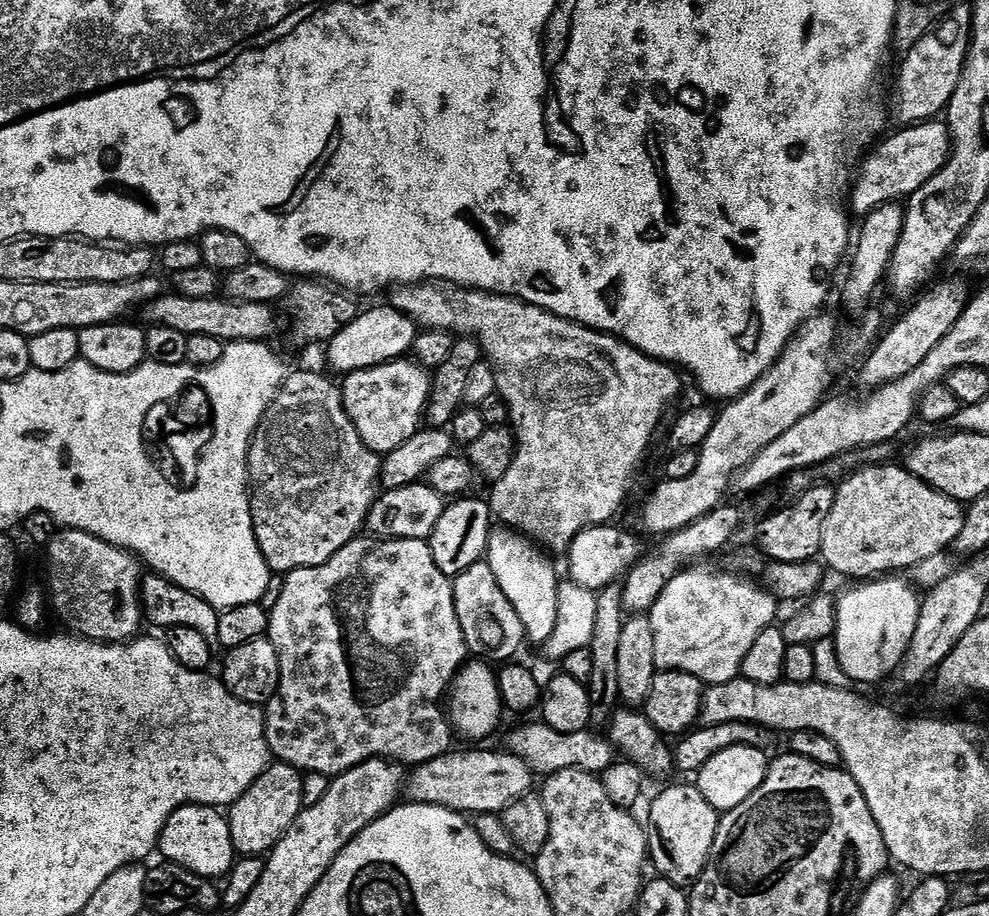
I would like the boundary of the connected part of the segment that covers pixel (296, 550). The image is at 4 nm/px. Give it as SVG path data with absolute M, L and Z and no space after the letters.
M295 372L284 377L280 393L275 396L271 406L266 410L266 414L261 418L260 425L252 435L252 444L248 448L248 482L252 502L252 525L258 546L262 550L269 568L276 574L287 574L299 568L322 566L327 560L334 558L334 554L338 554L338 550L342 550L342 546L357 539L367 525L368 512L378 495L378 481L382 476L381 457L365 446L358 430L354 430L354 422L350 422L350 418L342 410L341 401L337 397L336 400L332 397L336 392L335 386L326 377L319 376L316 372Z

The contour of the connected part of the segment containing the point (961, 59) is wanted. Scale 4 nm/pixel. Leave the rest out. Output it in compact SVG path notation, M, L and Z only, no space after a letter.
M960 2L913 48L903 53L904 65L896 80L896 116L901 125L911 126L937 119L947 109L954 90L958 90L958 78L968 57L971 37L972 10L967 3Z

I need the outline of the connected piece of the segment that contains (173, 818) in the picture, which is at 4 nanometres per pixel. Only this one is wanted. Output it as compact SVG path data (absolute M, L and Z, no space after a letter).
M185 804L174 810L164 823L158 852L167 863L177 864L199 876L209 878L227 877L237 859L236 847L232 844L230 826L223 811L206 804Z

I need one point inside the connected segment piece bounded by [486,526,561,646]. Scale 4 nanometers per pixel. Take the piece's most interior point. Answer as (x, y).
(526, 576)

